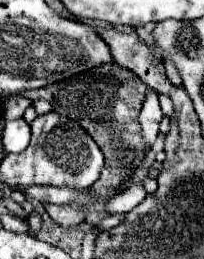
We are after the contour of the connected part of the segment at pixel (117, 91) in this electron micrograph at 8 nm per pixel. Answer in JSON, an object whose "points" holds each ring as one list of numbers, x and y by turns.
{"points":[[102,64,88,72,76,74,68,80,50,84,46,88,22,92,22,94,32,100,38,100,38,98,48,100,54,112,76,120,94,138,94,142,100,146,106,158,106,166,100,178,90,188,90,192,104,196,108,188,118,186,122,180,130,178,134,170,140,168,140,164,144,162,138,114,142,110,142,104,148,92,150,92,150,86,144,84,140,78,136,78,132,70,122,68,120,64]]}

